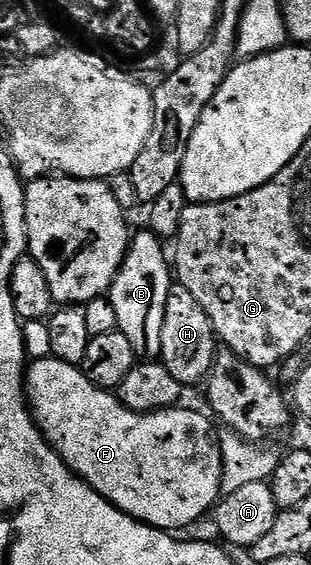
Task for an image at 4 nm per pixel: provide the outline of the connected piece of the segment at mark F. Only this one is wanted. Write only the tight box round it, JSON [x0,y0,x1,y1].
[25,356,221,532]

